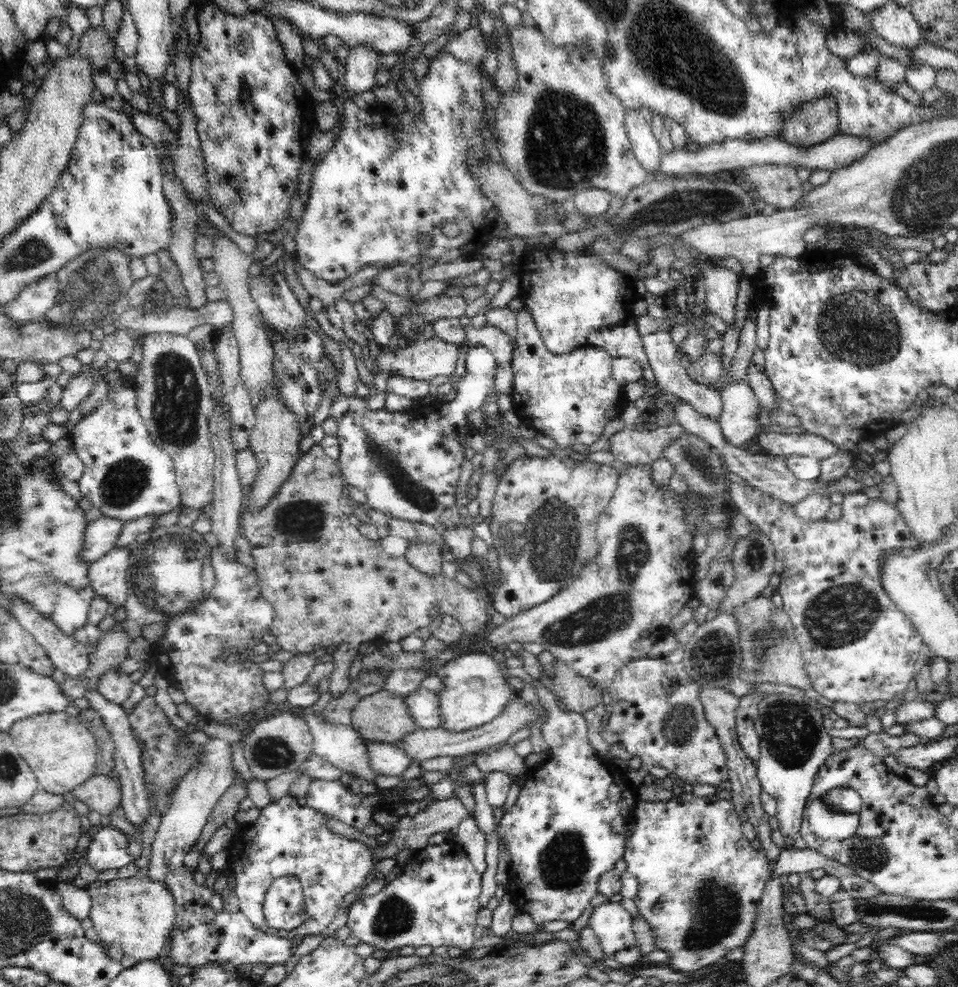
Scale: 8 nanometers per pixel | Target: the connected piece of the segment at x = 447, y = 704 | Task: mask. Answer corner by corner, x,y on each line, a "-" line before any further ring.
486,653
460,655
441,666
437,675
444,682
444,688
436,690
440,703
440,728
448,731
463,732
490,722
517,695
506,681
504,666

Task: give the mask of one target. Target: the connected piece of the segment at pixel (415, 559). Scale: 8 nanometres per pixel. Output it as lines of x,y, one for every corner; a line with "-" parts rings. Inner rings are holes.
410,542
404,557
416,570
424,574
443,574
441,548
434,542

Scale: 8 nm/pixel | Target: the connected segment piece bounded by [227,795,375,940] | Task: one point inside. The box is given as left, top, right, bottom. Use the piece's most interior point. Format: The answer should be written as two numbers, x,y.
288,840

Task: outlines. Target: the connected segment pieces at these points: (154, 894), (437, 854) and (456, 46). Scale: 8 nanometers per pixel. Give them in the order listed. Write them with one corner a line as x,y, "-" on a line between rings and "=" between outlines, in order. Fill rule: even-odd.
139,875
110,882
96,880
84,884
83,888
92,898
88,917
93,922
99,940
108,945
118,944
125,955
132,956
137,962
160,957
176,922
175,902
164,882
153,882
=
442,844
427,845
416,852
418,860
406,866
402,876
385,888
352,905
347,913
347,926
354,936
390,952
411,946
441,946
470,951
474,946
476,918
480,912
479,896
482,873
476,871
468,855
461,850
442,852
=
476,7
470,12
470,28
452,36
448,40
444,50
454,55
458,61
482,65
485,57
485,44
483,33
478,26
478,21
476,21
476,17
478,17
476,12

